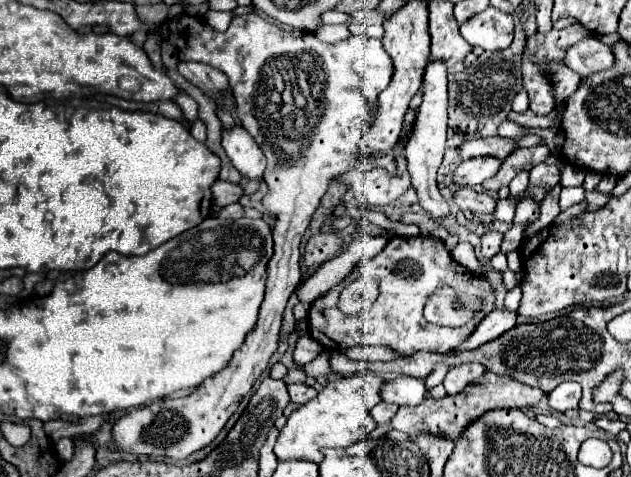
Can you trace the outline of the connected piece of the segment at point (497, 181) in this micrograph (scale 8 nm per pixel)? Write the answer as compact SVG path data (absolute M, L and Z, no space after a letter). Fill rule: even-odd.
M534 146L534 148L524 148L524 150L514 150L504 162L502 168L492 176L490 180L484 180L482 186L486 190L498 190L502 186L508 186L510 180L520 172L520 170L530 170L534 164L540 164L548 158L550 150L548 146Z

